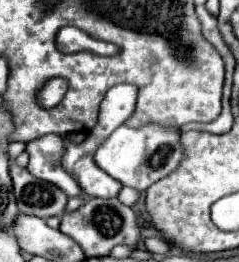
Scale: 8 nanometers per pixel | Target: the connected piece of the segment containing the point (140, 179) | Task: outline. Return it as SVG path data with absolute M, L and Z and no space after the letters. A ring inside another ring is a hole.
M149 124L143 128L119 126L97 148L93 158L101 170L105 170L115 180L119 180L123 186L131 186L141 192L141 190L149 188L153 182L171 174L179 166L179 162L183 158L183 146L179 142L177 128L161 128L157 124Z

